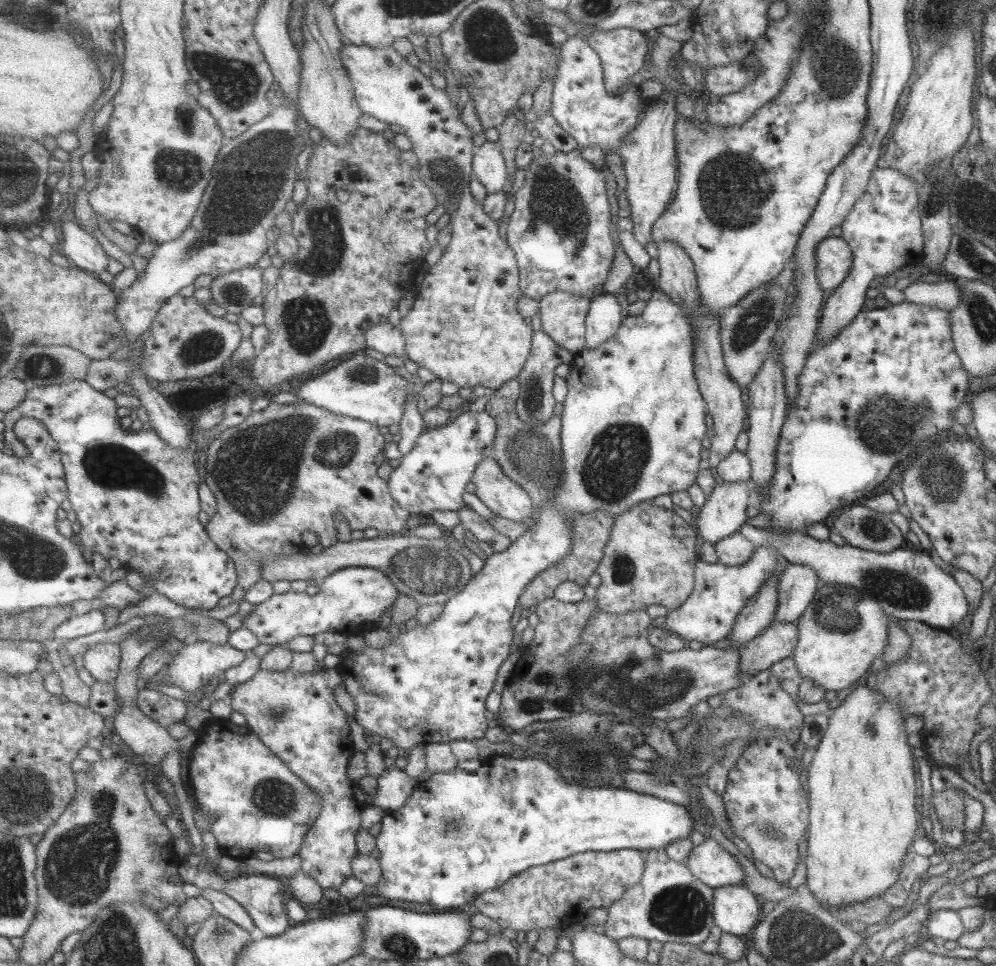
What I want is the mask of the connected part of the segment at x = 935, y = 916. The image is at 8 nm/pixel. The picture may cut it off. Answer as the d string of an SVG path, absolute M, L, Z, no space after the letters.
M943 909L929 912L923 929L924 937L941 938L943 941L957 940L963 932L957 911Z

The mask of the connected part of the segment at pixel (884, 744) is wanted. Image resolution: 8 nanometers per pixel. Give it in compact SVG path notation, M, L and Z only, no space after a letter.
M866 685L858 686L851 694L843 695L844 699L841 705L833 708L828 713L828 724L823 737L819 740L815 752L808 764L807 777L807 794L809 802L809 824L806 834L806 852L804 863L806 866L804 885L810 893L818 900L818 903L823 908L828 906L844 906L844 904L852 904L852 902L861 902L868 898L879 897L892 884L895 884L898 879L898 874L901 870L902 860L905 853L909 850L912 844L914 835L917 834L917 810L915 810L918 802L919 783L917 781L916 761L909 744L907 744L907 735L903 729L903 720L905 717L901 715L901 703L897 701L885 701L885 697L881 693L871 689Z

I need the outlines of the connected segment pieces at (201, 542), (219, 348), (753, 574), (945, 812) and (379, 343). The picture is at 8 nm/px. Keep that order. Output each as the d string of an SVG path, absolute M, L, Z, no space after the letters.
M72 380L71 382L63 384L51 384L49 386L36 386L30 389L27 398L15 408L15 412L9 412L5 418L5 442L9 446L13 446L13 426L19 418L24 416L33 417L41 421L47 430L52 434L54 439L59 443L60 451L62 452L62 462L66 466L66 479L68 484L69 496L68 500L71 502L71 508L76 513L76 520L81 524L81 531L76 535L75 540L83 551L87 554L89 552L96 552L104 558L108 559L115 556L125 568L136 568L143 573L145 578L151 577L156 584L157 590L176 602L182 604L189 609L202 608L209 610L216 608L221 598L230 596L238 585L238 567L232 556L225 552L222 548L215 544L215 541L210 537L210 533L206 529L206 525L198 519L198 514L201 512L201 498L199 498L199 487L201 485L201 476L199 476L199 468L195 466L195 457L193 450L178 450L173 448L170 444L163 440L160 434L153 429L142 429L133 431L129 428L121 428L121 417L117 416L117 408L119 408L118 401L115 398L109 398L107 394L103 394L99 389L93 388L86 380Z
M177 294L163 304L163 308L155 318L152 330L145 338L142 369L149 377L161 382L209 376L230 361L233 353L241 346L242 342L243 332L238 323L233 324L233 322L227 322L225 318L211 315L207 311L206 305L201 305L192 296L185 297Z
M772 546L754 547L747 562L731 568L719 567L717 563L705 563L698 559L691 594L677 608L667 612L664 616L665 628L683 640L696 640L703 646L727 638L737 613L758 593L762 582L775 573L781 574L789 564Z
M953 787L931 792L933 808L942 828L964 828L962 790Z
M393 324L374 325L366 331L368 348L372 348L386 356L409 358L406 336L402 329Z

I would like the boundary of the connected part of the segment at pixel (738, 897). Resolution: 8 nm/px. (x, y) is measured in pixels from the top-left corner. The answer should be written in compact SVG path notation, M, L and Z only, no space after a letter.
M744 885L713 889L712 917L722 933L746 935L762 917L756 895Z

